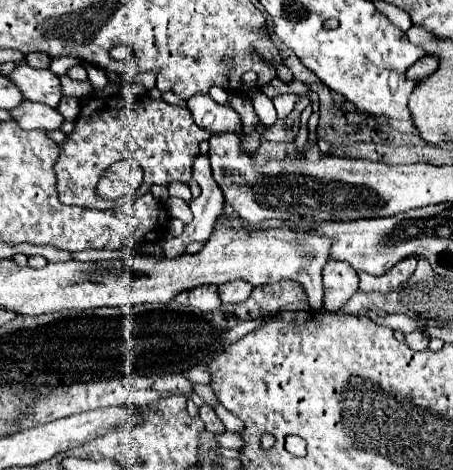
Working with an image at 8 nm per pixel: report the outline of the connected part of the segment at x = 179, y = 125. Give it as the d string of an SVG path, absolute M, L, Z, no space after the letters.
M121 95L89 97L83 101L81 113L75 119L75 129L59 143L59 157L55 161L59 201L63 201L63 205L99 211L125 205L125 197L117 201L97 197L95 187L111 163L127 157L135 159L145 171L139 195L147 193L151 185L169 185L173 181L189 183L191 161L199 155L199 143L209 137L211 133L195 125L187 107L169 105L163 99L153 99L149 95L137 95L135 99L125 99Z

